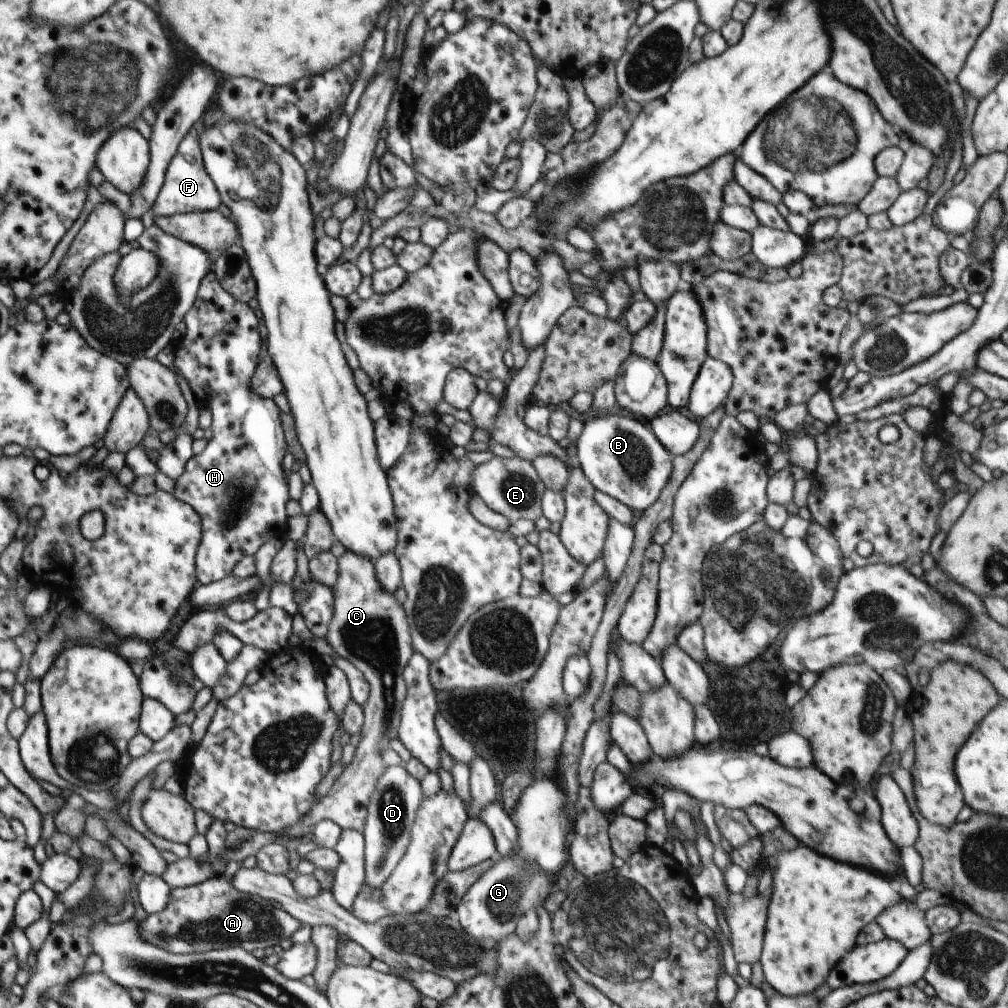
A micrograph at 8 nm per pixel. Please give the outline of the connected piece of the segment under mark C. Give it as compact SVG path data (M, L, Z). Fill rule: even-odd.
M345 551L342 556L337 558L338 565L338 580L332 588L333 602L333 617L329 624L326 640L342 658L349 660L362 674L366 677L370 685L368 700L363 707L364 724L361 730L361 740L355 748L352 761L347 764L339 778L336 779L334 785L329 790L329 793L323 797L320 802L315 804L300 821L290 825L279 834L285 834L288 837L287 844L293 839L304 836L310 832L310 829L318 821L324 819L333 820L341 830L354 829L358 832L363 832L365 820L367 819L367 806L371 799L371 794L374 792L377 780L384 774L387 769L382 760L382 752L393 747L393 742L398 736L398 727L401 723L401 708L407 697L407 686L403 677L403 672L407 662L413 655L415 650L411 645L411 634L409 624L406 620L406 613L403 605L399 604L394 595L391 595L378 584L374 562L369 558L360 556L352 551Z

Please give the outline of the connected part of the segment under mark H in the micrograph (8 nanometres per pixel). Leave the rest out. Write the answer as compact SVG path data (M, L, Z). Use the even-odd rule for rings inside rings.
M213 270L202 279L200 283L196 300L193 307L184 315L183 330L177 337L175 357L172 368L177 374L181 374L192 388L194 395L194 404L198 408L209 408L212 416L211 429L212 439L207 442L203 452L197 455L192 455L192 458L186 463L184 472L180 475L176 482L176 489L173 495L178 497L178 500L183 500L190 504L192 508L200 515L202 525L202 536L197 553L195 556L195 573L198 577L199 584L207 585L214 581L222 580L224 577L233 574L234 567L248 555L255 555L262 544L272 540L272 538L280 534L280 530L287 532L288 519L290 513L286 511L286 504L291 500L289 495L288 478L282 469L282 460L289 452L288 445L283 431L282 421L280 418L281 410L274 402L274 399L267 399L258 396L251 387L251 380L254 376L256 367L260 362L258 354L260 354L260 332L258 331L258 318L252 310L252 307L247 303L238 302L229 292L226 292L222 285L218 282L217 276Z

